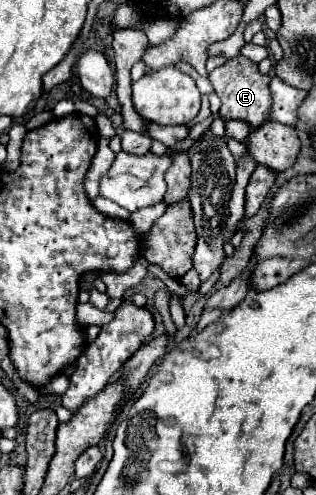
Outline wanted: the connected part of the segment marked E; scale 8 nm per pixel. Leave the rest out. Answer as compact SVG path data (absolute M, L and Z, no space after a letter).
M238 55L236 59L226 61L224 65L216 67L210 75L208 75L214 91L218 93L222 107L220 107L220 115L222 121L228 123L232 119L238 121L246 121L250 125L250 129L258 129L260 125L264 125L270 119L270 109L272 109L272 93L270 93L270 75L264 75L258 71L258 65L252 63L250 59L246 59L244 55Z

